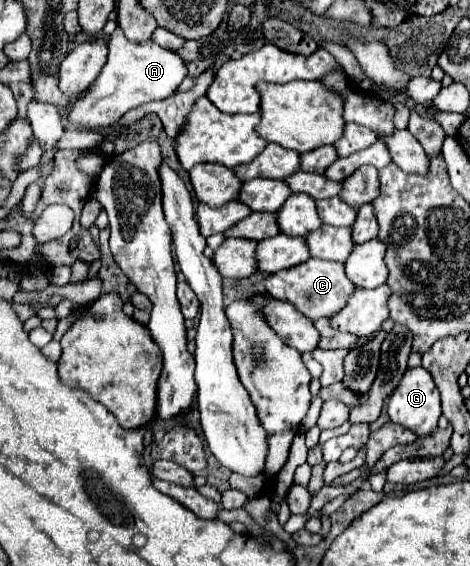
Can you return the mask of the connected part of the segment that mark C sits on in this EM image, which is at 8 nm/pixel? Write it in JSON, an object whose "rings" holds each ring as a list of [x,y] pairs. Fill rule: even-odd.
{"rings":[[[309,258],[303,264],[297,264],[293,268],[285,268],[285,270],[279,270],[279,272],[267,276],[265,286],[273,298],[293,304],[309,320],[335,316],[337,312],[341,312],[347,306],[347,300],[355,292],[355,284],[347,278],[345,266],[341,262],[319,260],[319,258]]]}

